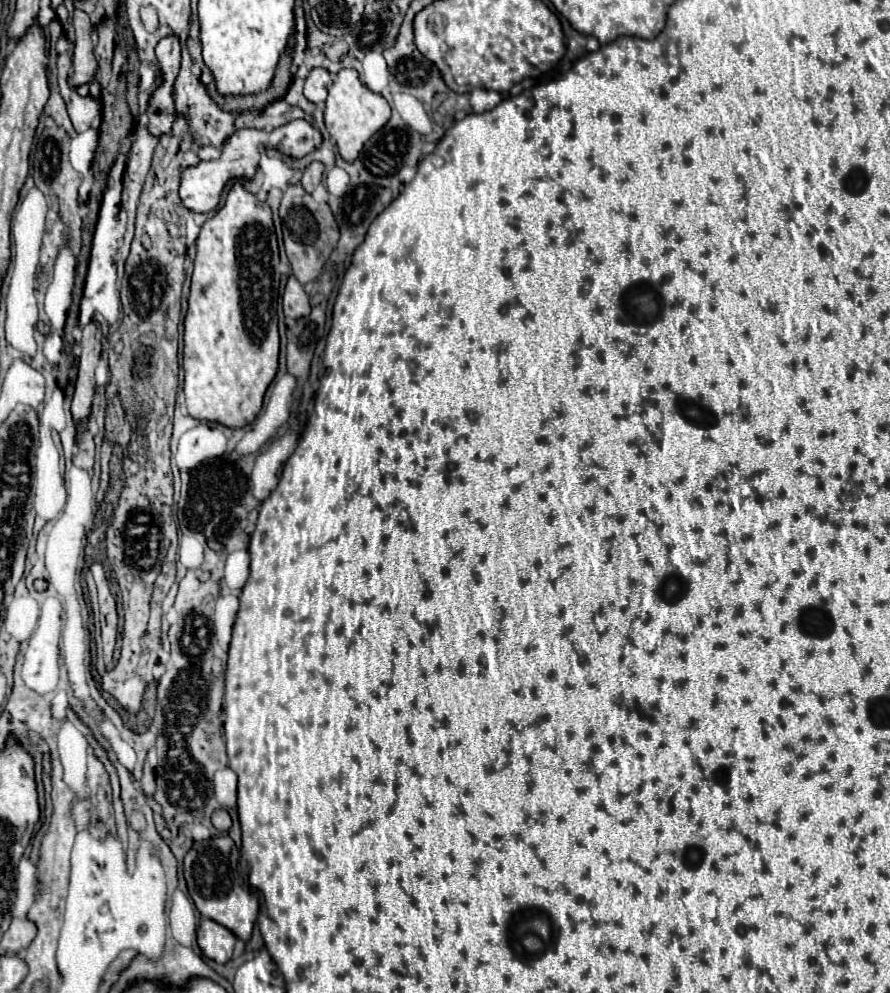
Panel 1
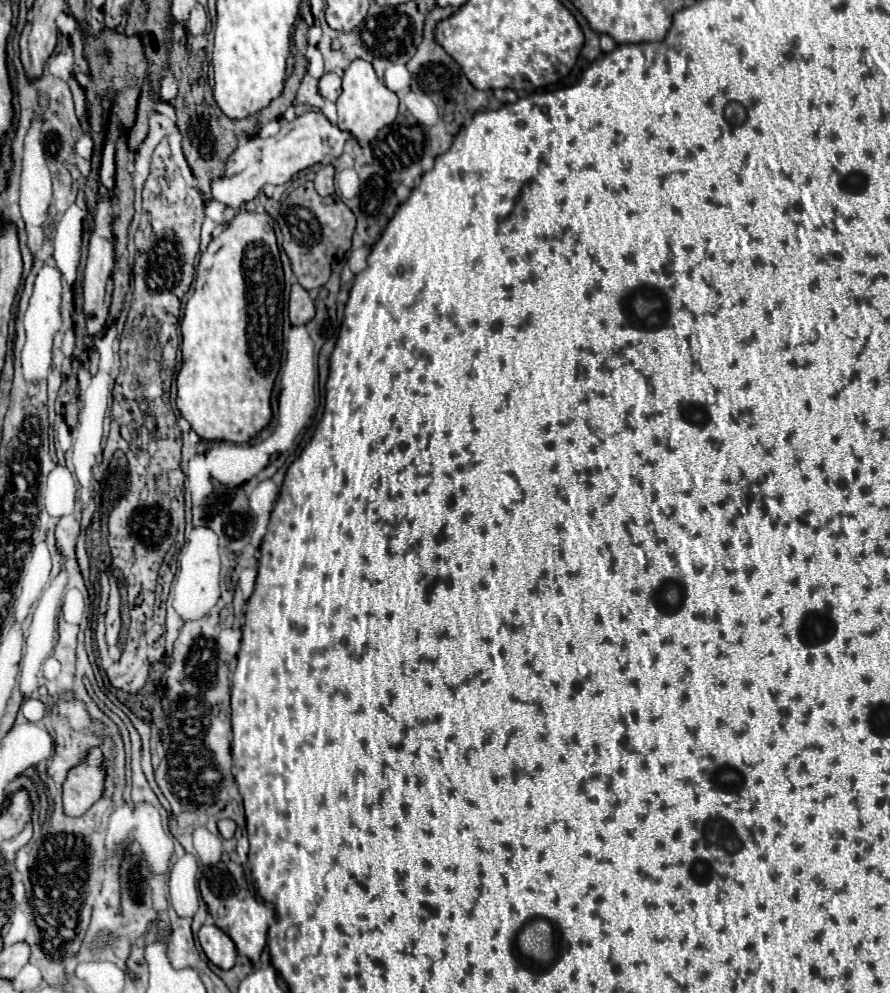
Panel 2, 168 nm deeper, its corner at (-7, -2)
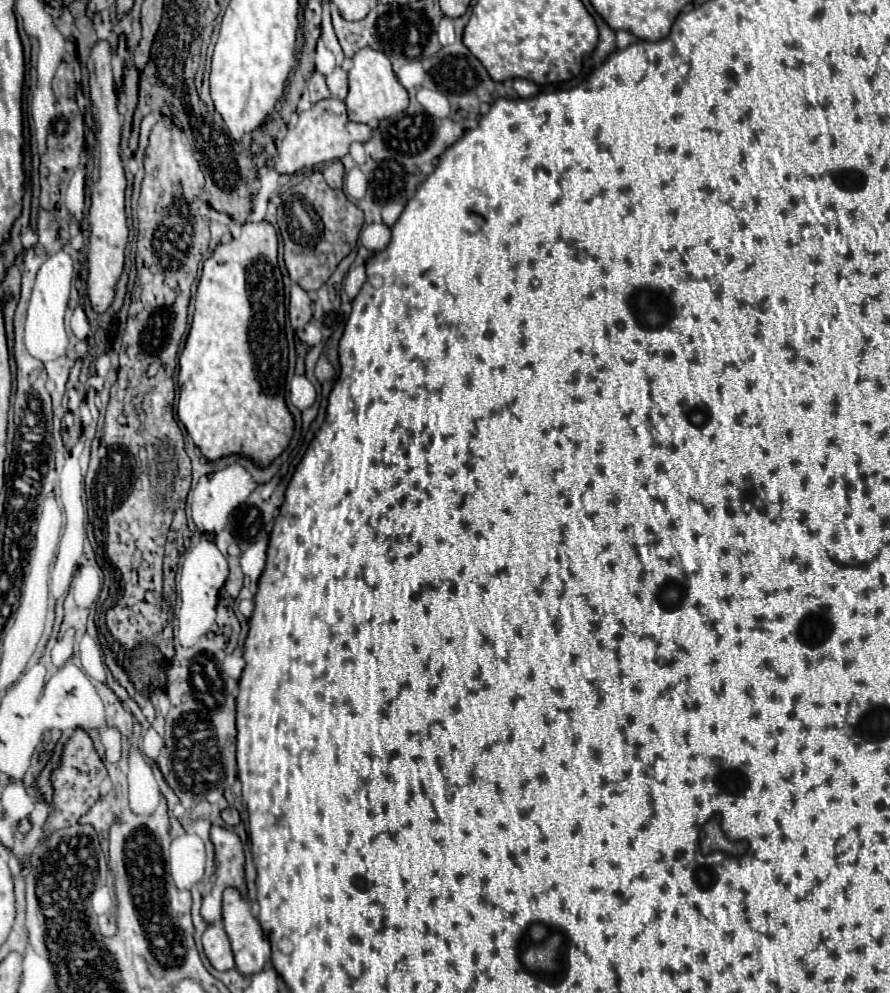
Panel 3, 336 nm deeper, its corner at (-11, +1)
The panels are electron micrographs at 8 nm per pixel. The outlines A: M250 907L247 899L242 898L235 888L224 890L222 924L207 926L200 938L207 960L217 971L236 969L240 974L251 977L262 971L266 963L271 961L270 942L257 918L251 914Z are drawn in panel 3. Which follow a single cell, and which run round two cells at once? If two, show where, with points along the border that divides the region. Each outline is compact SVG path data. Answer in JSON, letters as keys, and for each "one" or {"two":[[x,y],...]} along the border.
{"A":{"two":[[222,924],[230,943],[235,968]]}}

